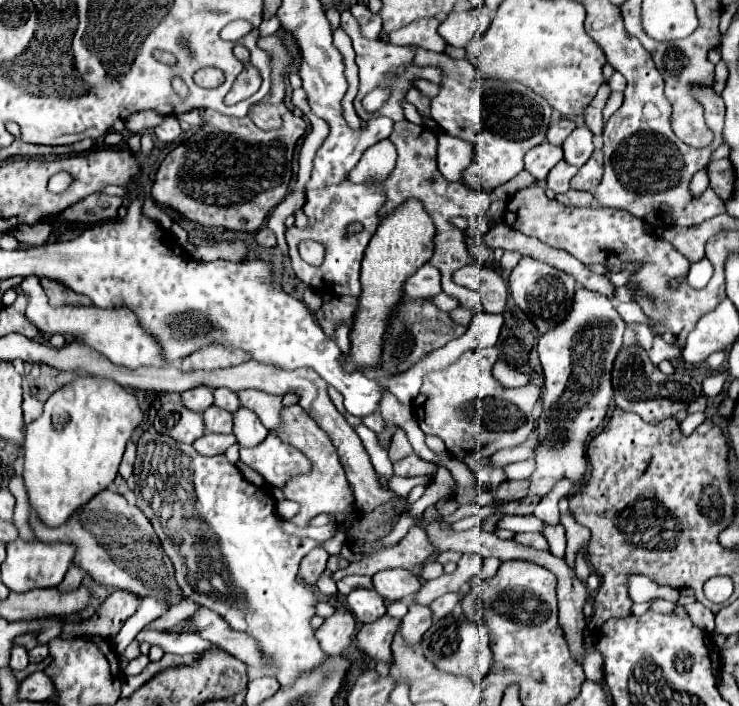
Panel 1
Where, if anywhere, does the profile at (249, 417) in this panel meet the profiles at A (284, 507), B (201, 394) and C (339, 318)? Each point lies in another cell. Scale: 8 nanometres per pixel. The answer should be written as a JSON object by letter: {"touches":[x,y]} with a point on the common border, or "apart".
{"A":"apart","B":"apart","C":"apart"}

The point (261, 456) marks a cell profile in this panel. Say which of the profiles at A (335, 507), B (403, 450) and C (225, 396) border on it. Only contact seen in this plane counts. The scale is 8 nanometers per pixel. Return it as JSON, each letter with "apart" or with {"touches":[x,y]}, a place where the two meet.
{"A":{"touches":[300,452]},"B":"apart","C":"apart"}

